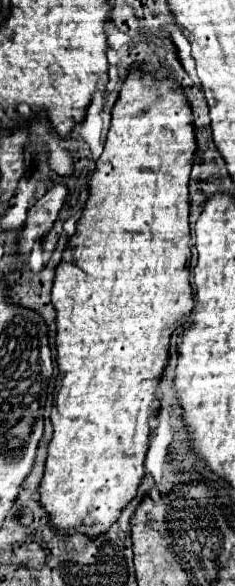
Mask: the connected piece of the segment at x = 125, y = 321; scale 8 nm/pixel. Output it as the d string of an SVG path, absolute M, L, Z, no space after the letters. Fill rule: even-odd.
M132 66L124 78L120 96L112 108L112 124L108 130L108 138L104 144L104 152L96 162L96 170L90 178L90 196L82 208L82 216L76 222L76 232L70 236L66 250L62 252L62 262L56 266L56 280L52 286L52 304L56 308L56 364L58 364L58 382L56 382L56 414L50 416L54 424L54 438L48 444L46 470L40 484L40 504L48 508L52 524L64 532L82 532L90 538L100 536L112 522L116 522L120 510L136 496L138 484L144 478L144 456L148 450L148 434L150 434L150 416L152 404L158 400L156 392L162 380L162 374L168 364L168 344L170 336L176 328L180 328L192 308L194 308L194 292L190 286L190 200L188 200L188 180L194 164L196 152L196 136L194 136L194 116L190 102L186 98L184 88L172 78L158 80L148 70Z

